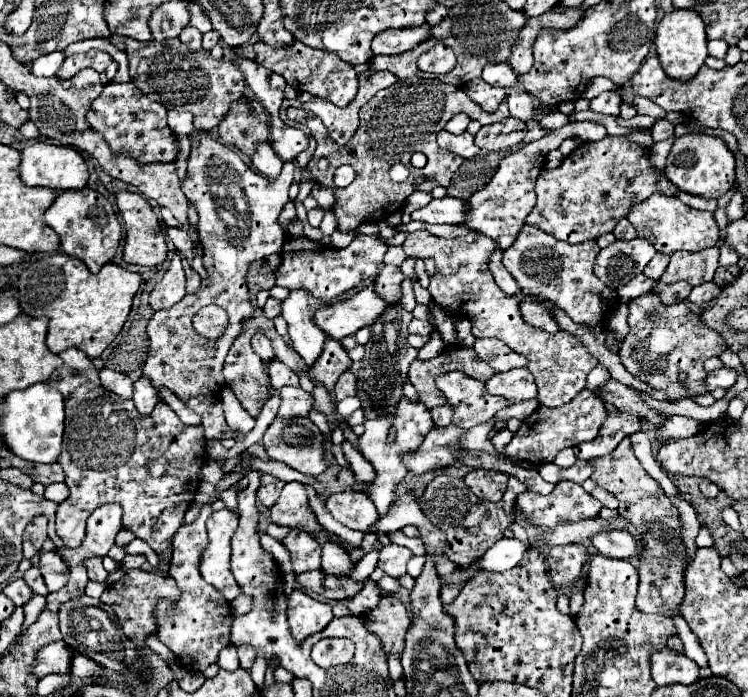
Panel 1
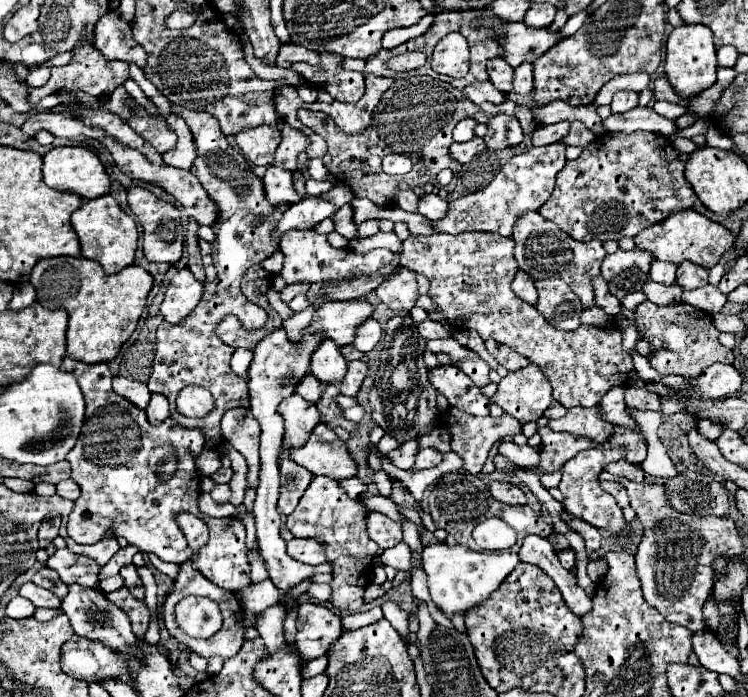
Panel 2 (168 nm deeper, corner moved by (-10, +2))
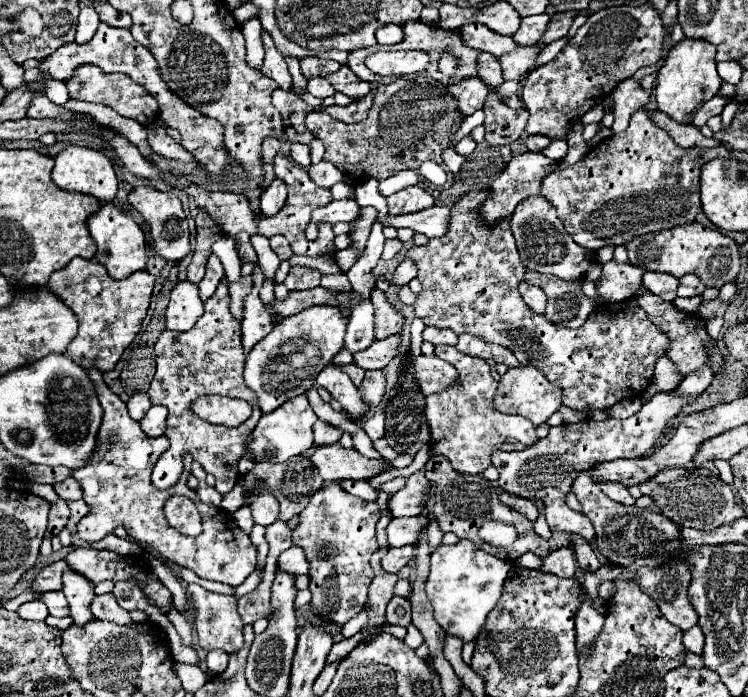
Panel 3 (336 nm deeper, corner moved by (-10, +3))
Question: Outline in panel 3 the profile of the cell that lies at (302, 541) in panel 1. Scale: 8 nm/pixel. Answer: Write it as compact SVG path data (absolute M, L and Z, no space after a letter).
M292 546L292 548L288 548L288 550L284 550L284 552L280 554L276 568L278 568L280 572L288 572L288 574L294 574L294 576L298 576L298 574L308 574L306 556L304 556L304 552L302 552L300 548L296 548L296 546Z

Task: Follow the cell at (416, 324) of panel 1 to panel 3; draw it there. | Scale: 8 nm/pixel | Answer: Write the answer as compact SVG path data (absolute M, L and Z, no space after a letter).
M428 326L428 328L424 328L422 336L424 336L424 340L428 340L432 344L450 344L450 346L458 344L458 336L452 330L440 330L440 328Z

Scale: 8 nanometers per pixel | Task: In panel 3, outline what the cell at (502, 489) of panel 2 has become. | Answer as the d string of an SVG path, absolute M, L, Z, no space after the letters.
M504 492L500 494L500 500L502 500L502 504L506 504L506 506L510 506L512 510L516 510L516 512L520 512L520 514L524 514L528 520L532 520L532 522L536 522L538 520L538 516L540 516L540 512L538 512L538 508L530 502L530 500L522 500L522 498L514 498L514 496L506 496Z

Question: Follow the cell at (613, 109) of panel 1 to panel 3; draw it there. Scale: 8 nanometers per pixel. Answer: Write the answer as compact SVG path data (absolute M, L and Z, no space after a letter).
M624 80L622 84L616 86L616 90L612 92L614 96L614 126L611 126L613 134L618 134L622 130L628 128L630 116L638 110L644 108L650 100L650 94L640 86L640 82L636 80Z

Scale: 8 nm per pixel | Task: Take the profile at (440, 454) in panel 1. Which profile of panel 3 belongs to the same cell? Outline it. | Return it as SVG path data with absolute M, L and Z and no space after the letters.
M380 438L380 440L374 440L372 442L372 446L374 446L374 450L384 458L384 460L394 460L398 454L388 446L388 442L386 442L386 438Z

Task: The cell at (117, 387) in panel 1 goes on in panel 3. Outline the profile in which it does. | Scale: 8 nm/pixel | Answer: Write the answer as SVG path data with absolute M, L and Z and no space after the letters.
M134 394L130 400L128 400L128 412L134 420L142 420L144 414L148 412L148 408L152 406L148 394Z

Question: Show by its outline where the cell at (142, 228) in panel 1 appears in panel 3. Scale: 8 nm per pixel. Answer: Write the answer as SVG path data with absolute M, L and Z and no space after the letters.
M136 186L128 194L128 202L144 216L144 220L150 226L150 234L154 238L154 250L166 258L166 260L182 260L190 252L190 232L188 232L188 222L186 214L182 210L182 202L174 192L160 192L152 186Z

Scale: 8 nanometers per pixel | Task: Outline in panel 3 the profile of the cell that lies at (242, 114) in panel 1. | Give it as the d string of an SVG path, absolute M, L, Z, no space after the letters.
M266 138L262 144L262 160L266 164L272 164L278 152L280 152L280 140L278 138Z

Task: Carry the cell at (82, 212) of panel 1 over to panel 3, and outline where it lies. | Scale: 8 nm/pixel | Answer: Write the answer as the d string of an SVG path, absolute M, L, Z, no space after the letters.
M104 204L94 216L90 216L88 218L88 228L90 228L90 234L92 234L94 242L96 242L96 246L98 246L96 260L108 270L108 274L114 280L128 278L130 274L146 268L144 232L140 230L140 226L130 216L126 216L114 204Z

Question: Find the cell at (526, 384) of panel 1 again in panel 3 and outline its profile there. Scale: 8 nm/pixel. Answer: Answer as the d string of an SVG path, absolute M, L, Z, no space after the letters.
M518 366L518 368L508 368L508 372L500 378L494 400L500 412L520 414L528 418L534 426L540 426L562 406L562 390L556 384L548 382L542 376L542 372L538 372L534 366Z

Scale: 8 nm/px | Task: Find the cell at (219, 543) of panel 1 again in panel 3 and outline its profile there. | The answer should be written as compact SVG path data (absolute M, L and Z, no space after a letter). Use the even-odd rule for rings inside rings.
M90 370L90 378L96 386L100 404L104 408L104 422L98 432L98 452L94 454L92 462L86 468L78 468L78 472L72 472L72 476L80 482L84 490L84 502L90 506L90 514L84 516L78 524L78 536L86 542L98 542L106 534L114 532L118 524L126 528L126 532L136 540L148 544L152 550L160 554L160 558L176 562L184 568L190 568L200 578L216 580L228 586L240 586L256 568L256 546L250 542L250 538L236 526L234 518L222 510L206 506L198 500L196 492L186 486L186 478L190 474L192 458L184 458L184 472L182 478L168 490L158 490L150 482L150 472L154 468L154 462L160 458L160 454L168 448L168 438L146 438L144 432L140 432L140 424L130 418L126 404L106 386L102 380L102 372ZM174 494L182 494L194 500L194 504L200 508L202 514L202 532L206 532L206 542L196 542L190 536L184 536L176 532L164 518L164 500L168 500Z

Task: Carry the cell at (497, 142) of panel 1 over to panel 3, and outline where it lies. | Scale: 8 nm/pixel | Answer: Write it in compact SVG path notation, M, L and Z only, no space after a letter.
M488 88L488 98L484 100L482 110L486 114L486 142L492 146L502 146L518 140L528 122L528 112L524 108L508 108L500 100L498 88Z

